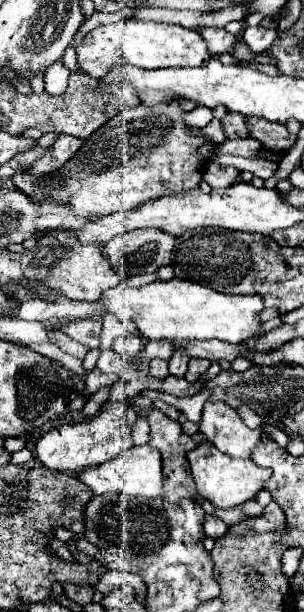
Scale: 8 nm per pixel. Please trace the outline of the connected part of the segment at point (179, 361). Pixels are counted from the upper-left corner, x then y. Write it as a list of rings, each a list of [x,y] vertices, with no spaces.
[[[175,351],[173,357],[169,359],[169,373],[175,375],[175,377],[183,377],[187,373],[187,363],[189,363],[189,357],[185,351]]]

